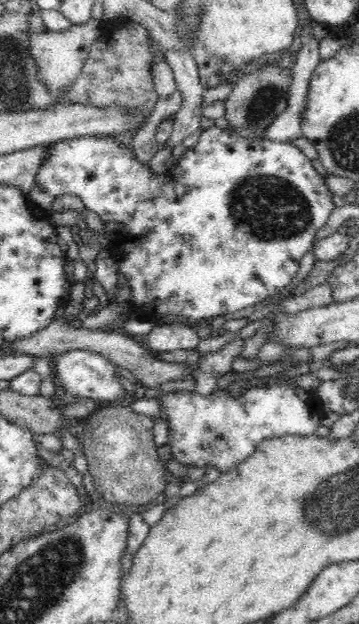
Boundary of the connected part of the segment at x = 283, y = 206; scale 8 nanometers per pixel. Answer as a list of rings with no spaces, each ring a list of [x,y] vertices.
[[[215,125],[205,129],[198,138],[197,144],[193,148],[188,148],[187,152],[181,156],[179,162],[173,165],[173,168],[166,171],[161,176],[154,176],[154,174],[151,172],[150,164],[143,164],[135,157],[132,146],[131,148],[122,146],[118,140],[115,140],[114,138],[107,138],[106,135],[105,138],[102,136],[70,138],[64,141],[57,141],[48,144],[46,145],[46,148],[48,148],[48,159],[43,163],[41,170],[39,170],[39,174],[37,174],[37,178],[35,178],[35,181],[41,187],[41,190],[48,192],[48,194],[54,196],[55,198],[57,198],[57,196],[63,196],[63,194],[72,194],[73,196],[78,196],[84,202],[86,208],[92,210],[95,212],[95,214],[98,214],[99,218],[101,218],[104,223],[122,222],[122,224],[124,224],[124,229],[122,229],[120,234],[115,236],[114,242],[110,245],[110,249],[113,256],[117,258],[117,262],[121,262],[120,266],[118,267],[118,273],[124,274],[125,278],[127,279],[128,286],[130,287],[130,290],[132,290],[132,298],[129,302],[129,305],[132,307],[132,311],[136,317],[144,320],[151,320],[155,322],[157,320],[163,319],[163,317],[168,314],[183,316],[184,318],[188,318],[193,321],[203,320],[203,318],[213,319],[216,316],[221,316],[222,314],[233,314],[233,312],[239,312],[239,310],[243,310],[243,308],[247,308],[247,306],[253,306],[255,303],[263,301],[267,297],[279,294],[279,292],[291,282],[291,279],[295,277],[297,272],[299,272],[299,261],[301,260],[301,257],[310,248],[313,248],[312,242],[314,241],[313,239],[315,238],[315,234],[317,234],[317,230],[319,230],[319,228],[323,228],[323,226],[327,224],[327,220],[329,220],[331,212],[333,212],[336,207],[333,203],[333,194],[331,194],[331,191],[329,191],[329,187],[327,187],[327,183],[325,183],[325,178],[319,175],[319,172],[315,170],[311,159],[307,158],[307,155],[303,154],[303,151],[297,148],[297,146],[293,145],[293,143],[273,142],[265,138],[243,138],[242,136],[229,133],[226,129],[217,128]]]

